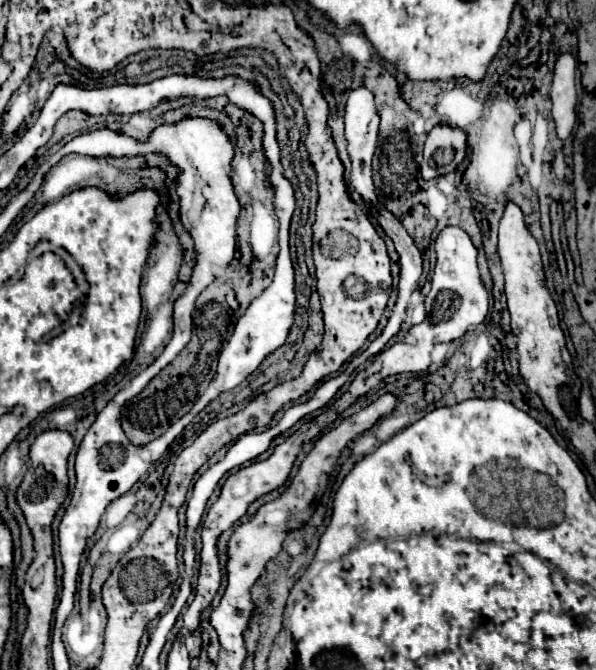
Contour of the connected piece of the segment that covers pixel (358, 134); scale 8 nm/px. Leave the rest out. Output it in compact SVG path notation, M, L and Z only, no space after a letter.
M360 86L350 92L350 98L346 102L346 140L348 140L348 152L352 158L352 186L360 196L366 198L366 202L372 206L372 200L376 198L376 188L372 182L372 156L378 140L378 126L380 126L380 116L376 112L376 100L368 88Z

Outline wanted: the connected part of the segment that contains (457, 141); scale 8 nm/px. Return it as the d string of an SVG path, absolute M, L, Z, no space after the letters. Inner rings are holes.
M436 124L424 144L424 160L420 172L426 180L448 174L464 160L468 148L468 134L448 124Z

